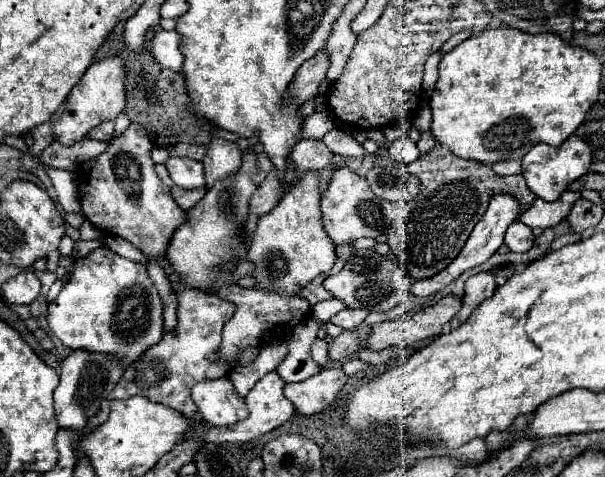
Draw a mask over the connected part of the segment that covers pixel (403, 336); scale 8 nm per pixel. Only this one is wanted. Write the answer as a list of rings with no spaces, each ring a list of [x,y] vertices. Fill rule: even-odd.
[[[445,296],[439,302],[419,310],[411,318],[397,318],[391,322],[375,324],[371,336],[367,338],[369,350],[385,350],[389,346],[415,346],[427,338],[441,334],[445,322],[449,322],[459,312],[459,298]]]

